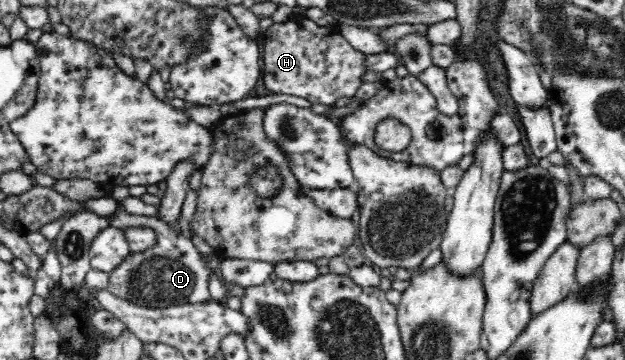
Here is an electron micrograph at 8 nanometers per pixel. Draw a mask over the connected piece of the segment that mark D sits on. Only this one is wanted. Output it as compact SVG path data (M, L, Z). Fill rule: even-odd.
M120 208L112 227L124 230L126 227L148 227L154 230L156 241L148 250L130 252L114 270L108 272L107 292L137 306L167 308L182 304L206 303L211 301L208 291L208 268L198 255L188 235L179 234L156 217L134 216Z

